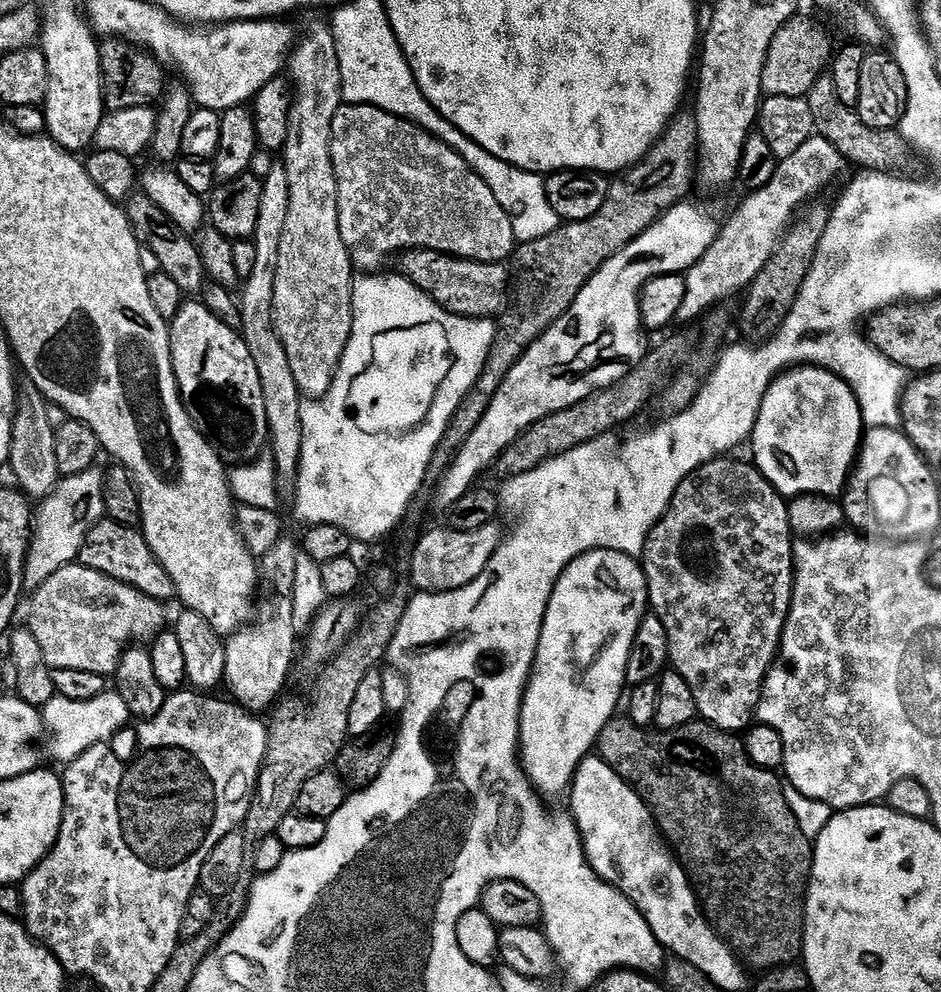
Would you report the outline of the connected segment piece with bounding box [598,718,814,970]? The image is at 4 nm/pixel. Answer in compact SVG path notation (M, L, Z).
M613 718L604 728L598 741L599 755L609 766L620 773L620 777L627 780L648 801L648 807L656 814L661 833L674 845L675 855L682 861L689 877L694 881L702 901L702 907L705 913L714 921L715 927L745 957L748 955L760 967L760 970L780 968L783 964L797 963L801 959L804 950L805 901L808 883L812 878L814 844L810 836L808 840L803 826L800 825L799 818L796 817L795 810L792 809L791 802L788 801L787 794L784 793L785 785L782 783L781 777L773 769L763 768L755 764L749 758L748 751L744 748L743 739L739 735L724 732L720 728L715 728L713 724L693 722L675 730L645 730L632 723L631 719L620 719Z

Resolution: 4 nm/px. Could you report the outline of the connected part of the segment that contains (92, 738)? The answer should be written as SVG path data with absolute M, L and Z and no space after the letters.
M107 690L97 697L85 701L72 701L70 698L55 695L49 704L44 705L42 715L47 731L56 739L56 756L63 762L71 762L90 750L95 744L111 741L112 735L130 720L130 700L127 695L119 696Z

